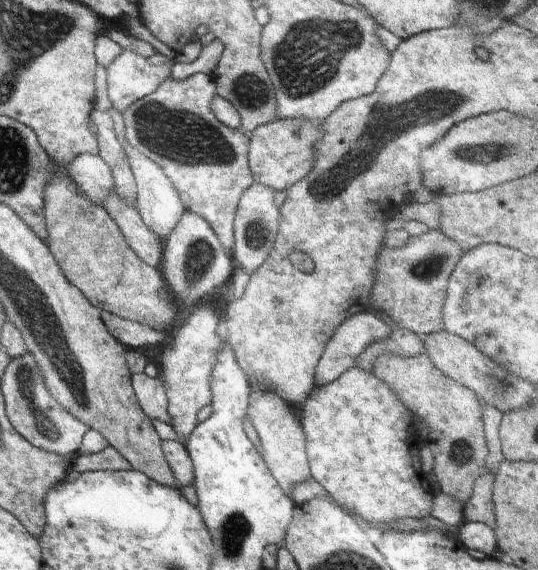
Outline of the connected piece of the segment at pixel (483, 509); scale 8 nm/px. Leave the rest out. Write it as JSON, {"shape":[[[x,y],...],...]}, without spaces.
{"shape":[[[486,470],[475,480],[472,496],[463,505],[465,522],[479,522],[487,524],[493,531],[497,529],[492,490],[495,482],[495,473]]]}

